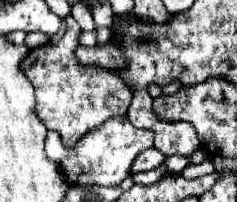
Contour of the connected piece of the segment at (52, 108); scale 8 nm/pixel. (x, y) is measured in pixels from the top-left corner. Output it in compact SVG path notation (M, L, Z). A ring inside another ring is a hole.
M72 16L66 18L66 24L68 30L62 40L58 40L56 44L32 48L22 60L20 68L36 90L36 116L48 130L60 134L66 148L72 148L82 138L82 134L86 134L94 126L100 126L108 118L124 116L130 106L132 90L116 74L110 74L100 66L80 64L76 58L76 48L82 30Z

